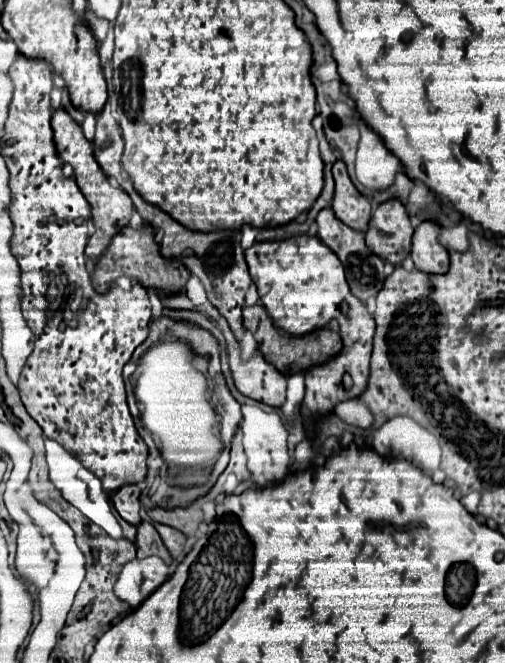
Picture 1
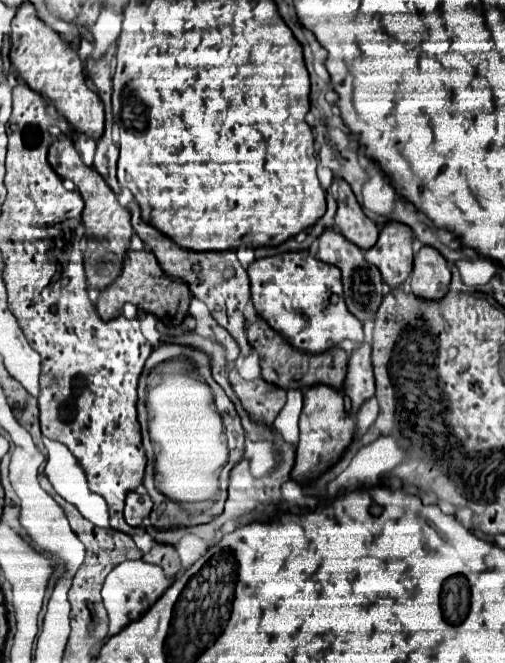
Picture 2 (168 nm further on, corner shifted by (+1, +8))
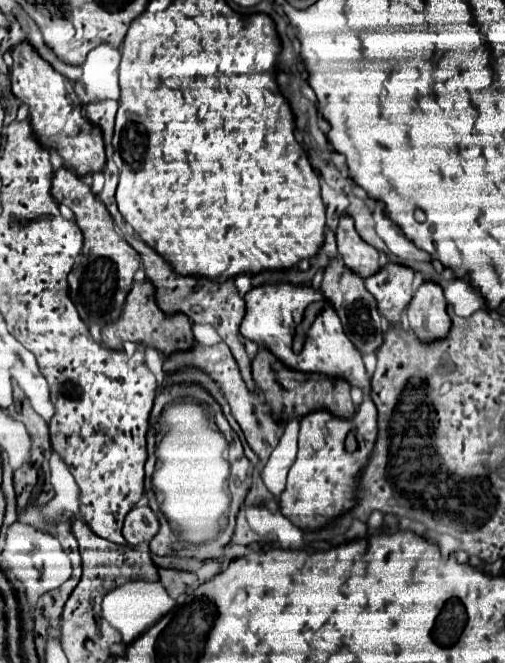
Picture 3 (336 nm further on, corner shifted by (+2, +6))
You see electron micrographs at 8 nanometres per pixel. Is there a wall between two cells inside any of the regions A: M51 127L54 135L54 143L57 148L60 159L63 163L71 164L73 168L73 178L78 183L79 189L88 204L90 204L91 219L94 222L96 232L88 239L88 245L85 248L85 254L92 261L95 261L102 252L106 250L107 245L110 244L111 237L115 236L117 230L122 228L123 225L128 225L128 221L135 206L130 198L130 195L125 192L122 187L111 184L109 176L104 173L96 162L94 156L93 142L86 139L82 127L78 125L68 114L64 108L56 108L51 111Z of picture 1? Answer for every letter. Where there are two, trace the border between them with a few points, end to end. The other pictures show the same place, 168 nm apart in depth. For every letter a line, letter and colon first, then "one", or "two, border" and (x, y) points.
A: one

